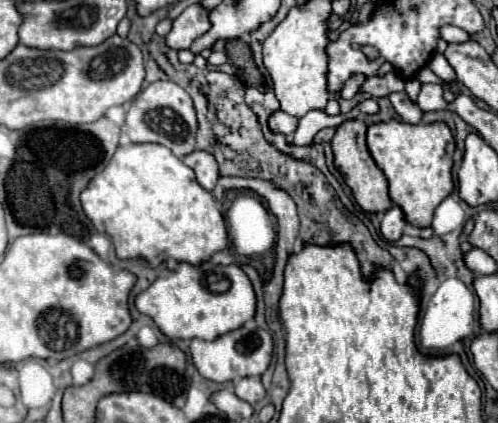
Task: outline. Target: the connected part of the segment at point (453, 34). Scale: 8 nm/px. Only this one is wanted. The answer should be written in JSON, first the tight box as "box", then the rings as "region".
{"box":[439,25,469,43],"region":[[[453,25],[441,27],[439,33],[441,33],[443,41],[447,41],[447,43],[459,43],[459,41],[467,41],[469,39],[469,35],[465,31],[461,31],[459,27],[453,27]]]}

